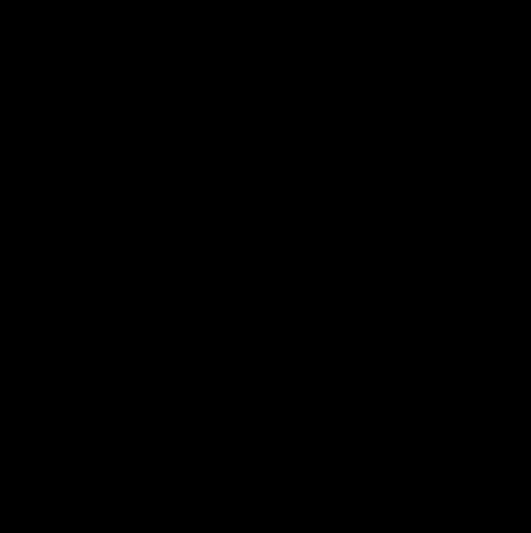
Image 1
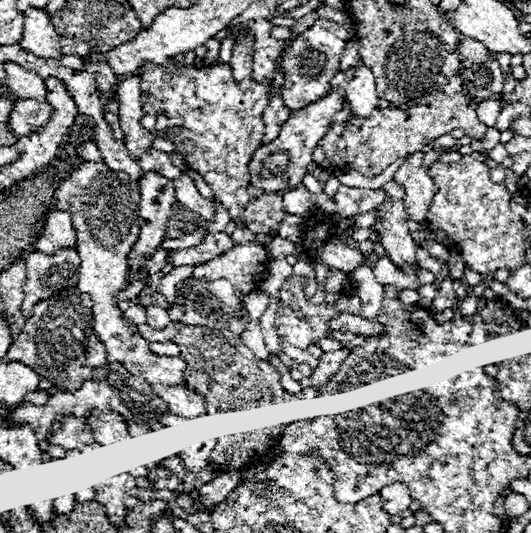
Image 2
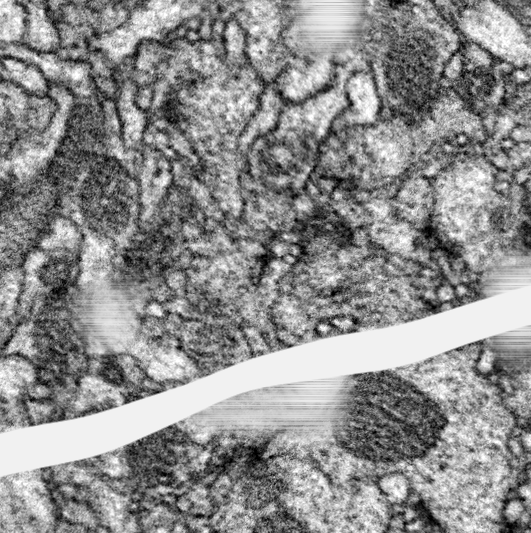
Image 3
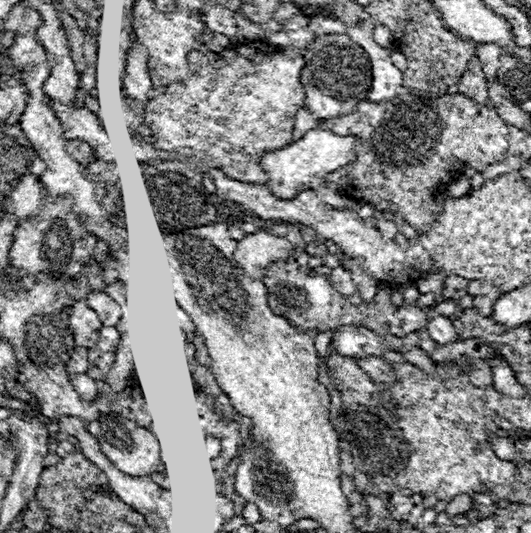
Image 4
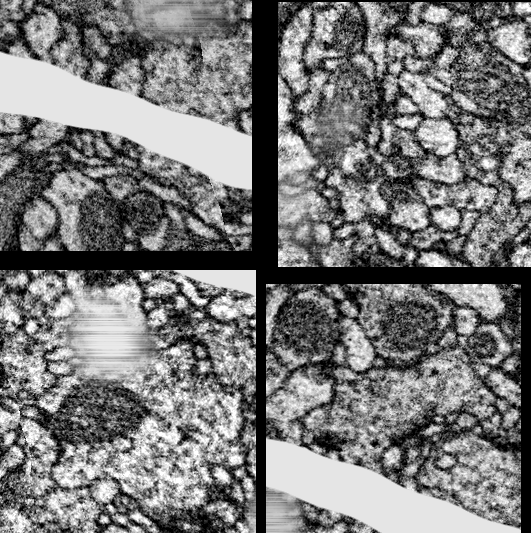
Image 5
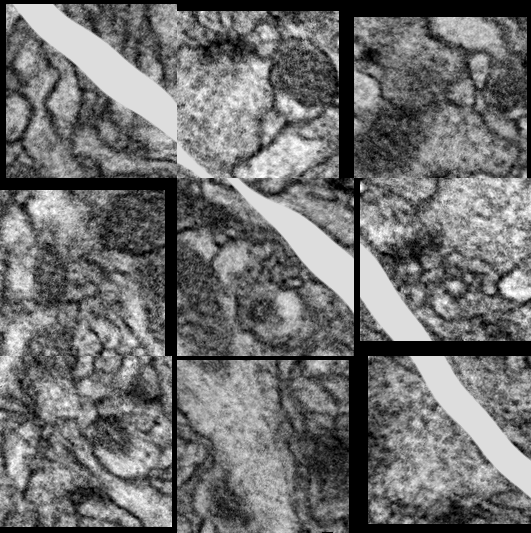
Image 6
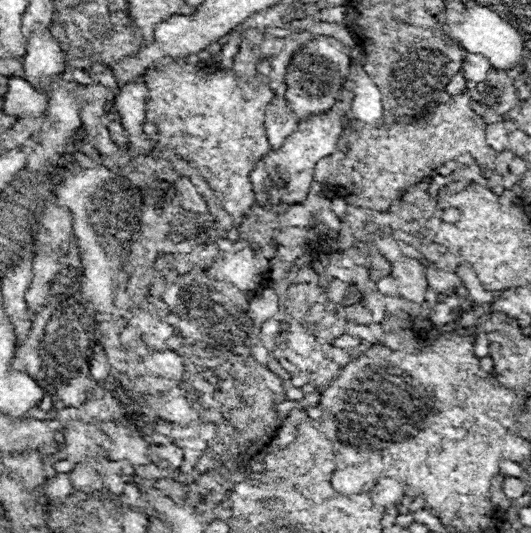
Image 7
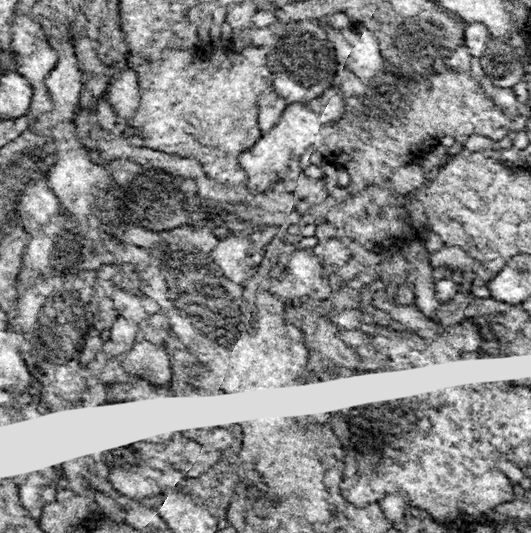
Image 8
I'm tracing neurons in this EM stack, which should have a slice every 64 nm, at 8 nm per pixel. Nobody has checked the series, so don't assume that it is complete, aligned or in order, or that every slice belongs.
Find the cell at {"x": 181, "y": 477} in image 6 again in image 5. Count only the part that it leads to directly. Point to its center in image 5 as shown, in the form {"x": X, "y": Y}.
{"x": 474, "y": 199}

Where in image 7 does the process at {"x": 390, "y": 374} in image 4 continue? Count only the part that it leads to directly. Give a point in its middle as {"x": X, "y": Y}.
{"x": 340, "y": 356}

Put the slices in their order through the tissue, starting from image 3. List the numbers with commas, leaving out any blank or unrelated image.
3, 2, 7, 5, 8, 6, 4

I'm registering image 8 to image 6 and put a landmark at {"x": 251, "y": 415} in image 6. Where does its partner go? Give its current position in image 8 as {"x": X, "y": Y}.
{"x": 277, "y": 370}

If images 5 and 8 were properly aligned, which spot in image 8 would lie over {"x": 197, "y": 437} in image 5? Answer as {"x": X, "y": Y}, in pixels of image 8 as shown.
{"x": 489, "y": 438}

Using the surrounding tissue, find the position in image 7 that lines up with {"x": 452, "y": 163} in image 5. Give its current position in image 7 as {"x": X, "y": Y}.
{"x": 175, "y": 399}

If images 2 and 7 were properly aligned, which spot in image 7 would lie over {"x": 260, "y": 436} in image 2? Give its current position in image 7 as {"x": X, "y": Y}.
{"x": 257, "y": 427}

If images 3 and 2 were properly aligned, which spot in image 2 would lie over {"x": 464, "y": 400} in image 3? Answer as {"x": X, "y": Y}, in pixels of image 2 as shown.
{"x": 463, "y": 392}

